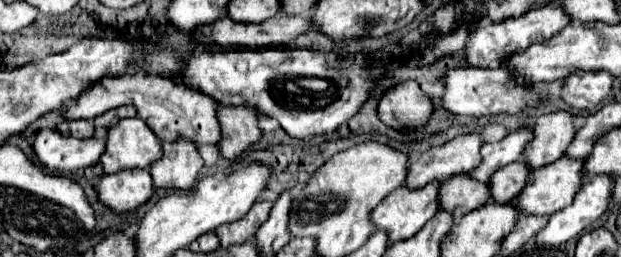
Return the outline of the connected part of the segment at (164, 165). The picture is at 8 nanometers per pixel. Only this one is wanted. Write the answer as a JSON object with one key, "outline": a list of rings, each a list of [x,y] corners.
{"outline":[[[164,141],[162,143],[162,159],[150,165],[150,175],[154,187],[176,187],[176,189],[190,189],[196,183],[196,175],[202,169],[204,161],[190,141]]]}

